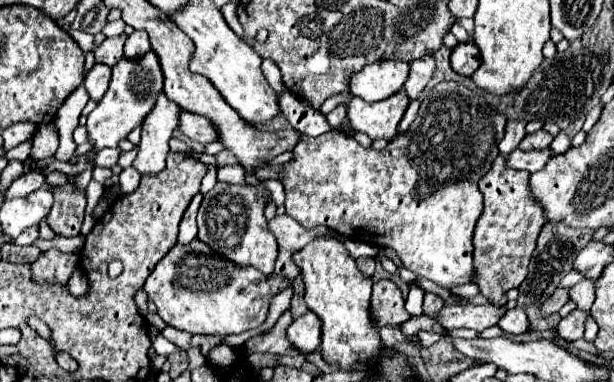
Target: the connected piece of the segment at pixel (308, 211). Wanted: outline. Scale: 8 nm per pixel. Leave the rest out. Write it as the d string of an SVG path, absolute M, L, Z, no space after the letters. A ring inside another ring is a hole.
M439 82L427 98L421 100L421 108L419 108L419 114L417 118L413 120L411 124L411 132L405 132L405 134L399 134L395 140L391 140L383 150L373 150L373 148L363 148L353 136L341 132L341 130L331 130L331 132L325 132L317 138L309 138L309 136L303 136L301 142L295 146L293 154L293 162L287 162L283 166L269 166L269 168L263 168L261 172L257 172L255 176L259 180L281 180L283 186L285 186L285 210L291 218L295 218L303 228L317 228L317 226L327 226L329 230L333 230L335 234L343 236L343 238L355 238L355 240L363 240L363 242L369 242L369 244L375 244L375 246L381 246L381 248L393 248L395 254L401 258L401 262L405 264L405 268L409 268L411 272L439 284L439 286L459 286L459 284L469 284L473 282L473 244L471 244L471 238L473 238L473 228L483 212L483 196L477 188L477 182L489 172L491 168L491 162L497 158L499 154L499 148L497 144L501 142L501 136L505 134L505 124L507 124L507 118L501 114L501 112L495 112L485 100L481 94L473 92L471 88L463 86L461 82Z

